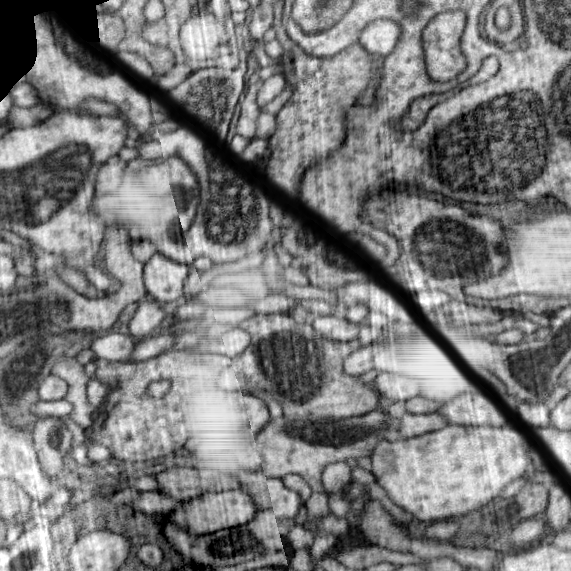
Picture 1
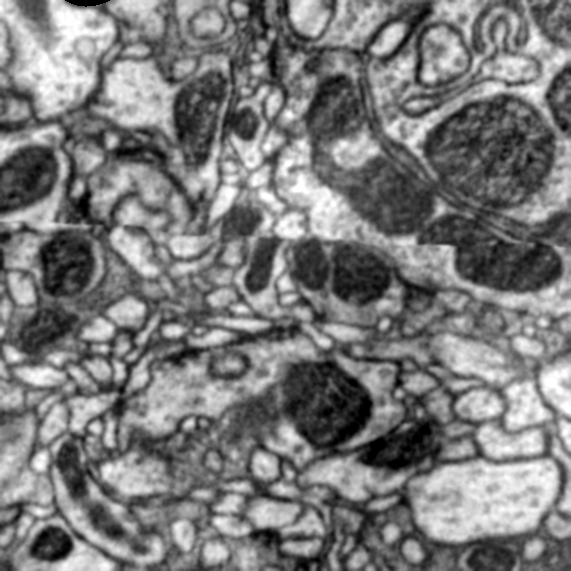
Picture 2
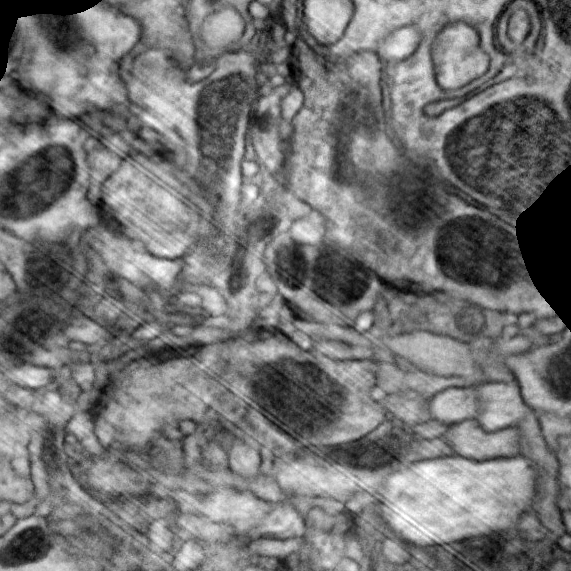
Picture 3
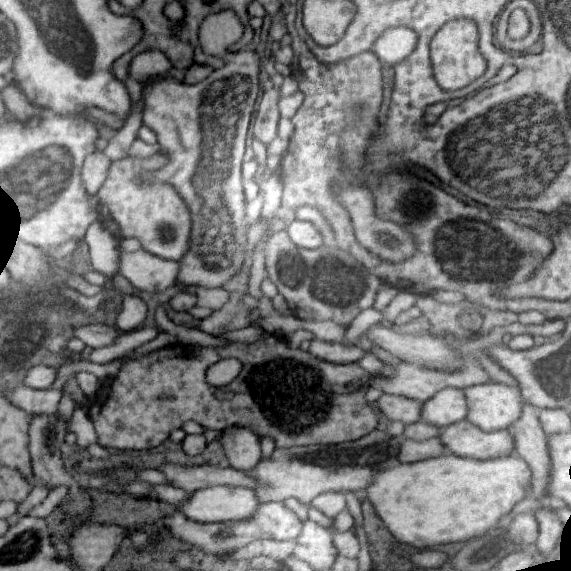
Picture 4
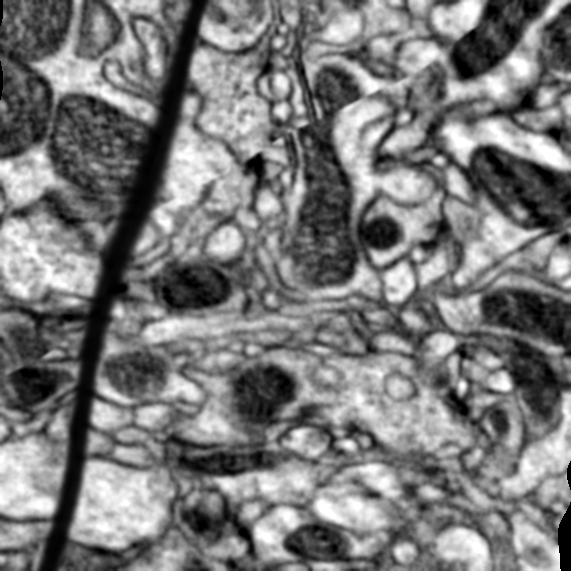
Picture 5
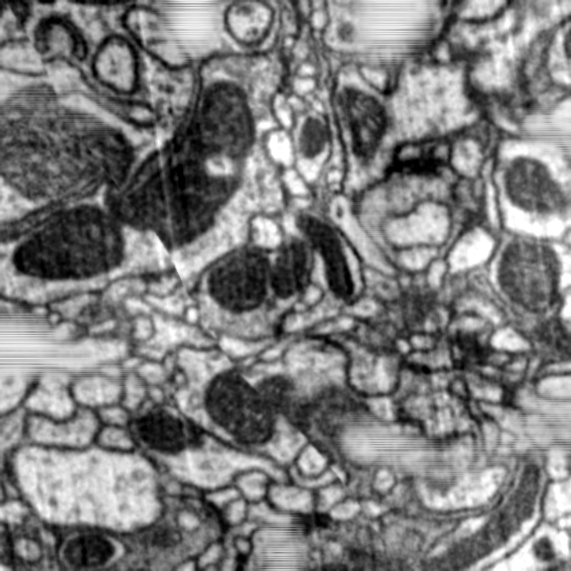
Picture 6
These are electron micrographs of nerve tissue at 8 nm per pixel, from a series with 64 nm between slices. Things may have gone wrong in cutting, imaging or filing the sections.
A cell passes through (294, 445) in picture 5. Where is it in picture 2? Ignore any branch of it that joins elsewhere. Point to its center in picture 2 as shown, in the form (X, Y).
(265, 468)

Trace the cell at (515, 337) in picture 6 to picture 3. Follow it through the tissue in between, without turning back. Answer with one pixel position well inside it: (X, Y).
(83, 330)

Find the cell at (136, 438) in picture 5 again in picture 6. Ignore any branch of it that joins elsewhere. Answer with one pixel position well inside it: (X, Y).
(114, 415)

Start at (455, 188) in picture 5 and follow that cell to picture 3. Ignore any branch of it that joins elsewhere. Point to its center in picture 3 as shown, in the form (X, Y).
(102, 165)

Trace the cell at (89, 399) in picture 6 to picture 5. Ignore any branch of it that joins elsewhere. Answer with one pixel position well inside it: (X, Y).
(106, 418)

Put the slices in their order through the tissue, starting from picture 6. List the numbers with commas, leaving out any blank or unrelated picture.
6, 2, 3, 4, 1, 5

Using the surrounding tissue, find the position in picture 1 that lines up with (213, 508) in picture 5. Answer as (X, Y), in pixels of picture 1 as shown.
(334, 479)

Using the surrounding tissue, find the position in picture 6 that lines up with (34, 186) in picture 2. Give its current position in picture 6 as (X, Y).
(526, 197)

